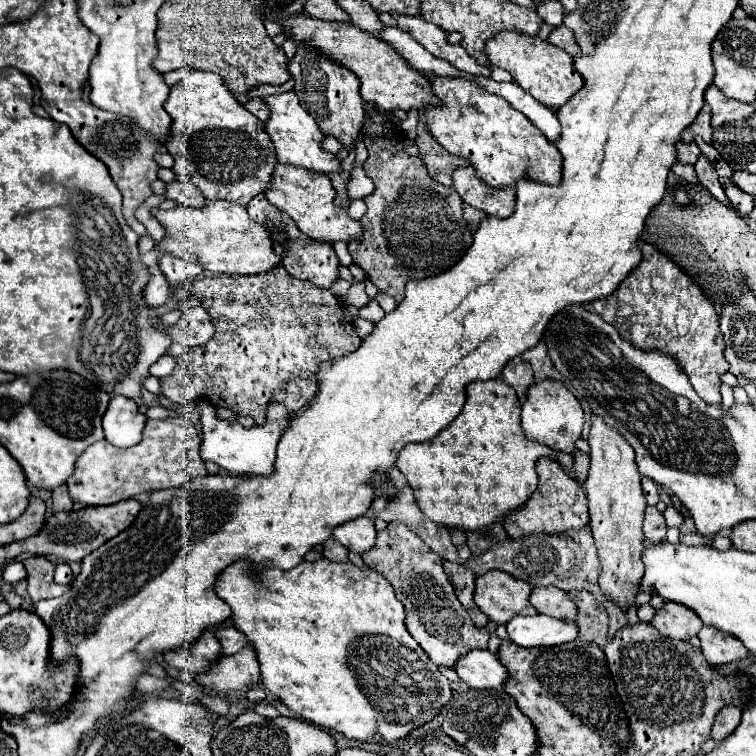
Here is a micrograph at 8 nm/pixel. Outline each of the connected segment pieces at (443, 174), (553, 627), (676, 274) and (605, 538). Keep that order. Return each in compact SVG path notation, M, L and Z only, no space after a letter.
M423 122L417 126L415 146L417 146L417 150L419 150L421 160L423 160L425 166L427 166L429 176L431 176L433 180L441 182L443 186L451 186L451 184L453 184L451 174L453 174L455 168L469 164L465 158L455 156L455 154L447 152L441 144L437 144L435 138L427 132L427 128L425 128Z
M545 614L515 616L507 624L509 640L517 646L559 646L577 640L579 626L575 622L563 622Z
M641 242L643 260L627 274L613 294L603 300L585 304L587 310L597 312L605 322L613 324L623 340L641 350L661 350L673 356L689 376L695 392L707 404L721 404L721 376L729 370L723 356L723 336L719 330L719 316L713 302L703 290L667 256L651 244Z
M599 416L591 418L591 468L585 482L585 492L589 500L589 526L599 550L601 578L599 586L605 596L629 608L635 604L639 592L639 580L643 576L643 516L645 516L645 496L641 492L641 474L635 464L635 452L627 440L611 426L607 426Z

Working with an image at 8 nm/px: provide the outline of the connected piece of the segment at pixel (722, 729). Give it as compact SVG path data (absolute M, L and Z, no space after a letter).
M727 706L727 708L723 708L719 714L717 714L717 718L715 718L715 724L713 724L713 728L711 728L711 738L715 740L715 742L721 742L723 738L727 738L737 726L739 726L739 722L741 722L741 708L737 708L737 706Z

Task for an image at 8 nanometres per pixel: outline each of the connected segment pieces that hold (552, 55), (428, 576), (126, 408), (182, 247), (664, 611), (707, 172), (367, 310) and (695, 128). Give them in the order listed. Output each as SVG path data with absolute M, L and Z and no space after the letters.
M499 32L491 40L487 40L483 50L487 52L487 60L491 66L501 66L511 72L515 82L525 92L529 92L537 102L545 104L551 110L561 108L583 86L579 72L573 70L573 58L537 36L533 38L523 36L521 32Z
M391 522L383 532L377 532L375 548L365 552L361 558L369 568L381 572L391 582L397 598L405 606L405 626L409 634L419 642L433 664L453 668L457 658L463 654L475 648L487 648L489 632L473 626L467 610L457 600L455 590L443 572L443 560L405 524Z
M113 396L103 416L105 438L117 448L129 448L141 440L145 420L145 414L139 412L135 402L125 396Z
M215 200L203 204L203 208L175 206L171 210L159 210L155 214L159 224L165 228L165 236L159 242L163 254L173 254L179 258L197 258L201 268L213 274L227 276L247 276L247 274L265 274L273 270L281 260L273 252L271 234L263 224L257 224L249 218L245 206L231 204L227 200Z
M665 602L663 608L655 610L651 626L673 640L689 640L691 636L697 636L697 632L703 628L695 612L675 602Z
M699 156L697 164L695 164L695 172L697 172L697 178L699 178L701 186L703 186L713 198L717 198L717 200L723 202L723 204L729 204L729 200L727 200L727 196L725 196L725 192L723 192L723 188L721 188L721 184L719 184L719 180L717 180L717 172L715 172L713 164L711 164L705 156Z
M369 300L367 306L359 308L359 316L361 316L361 318L367 318L367 320L373 320L373 322L379 322L379 320L385 316L385 312L383 312L381 306L377 304L377 300Z
M707 104L701 108L701 112L697 114L697 118L693 120L691 126L687 126L687 130L681 132L681 140L683 142L691 142L695 136L701 136L705 142L711 142L711 112L707 108Z

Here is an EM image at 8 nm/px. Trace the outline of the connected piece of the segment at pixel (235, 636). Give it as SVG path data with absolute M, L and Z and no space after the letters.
M227 624L221 626L221 628L217 628L215 636L217 636L219 644L221 644L221 654L223 654L223 656L233 656L233 654L237 654L241 648L247 646L247 638L245 638L241 632L237 632L237 628L227 626Z

